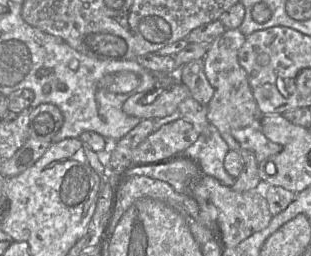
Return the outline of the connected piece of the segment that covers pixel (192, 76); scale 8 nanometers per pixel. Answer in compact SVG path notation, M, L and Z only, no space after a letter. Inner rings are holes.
M203 59L194 60L179 68L177 81L185 84L193 99L207 106L213 97L214 89L204 72Z

